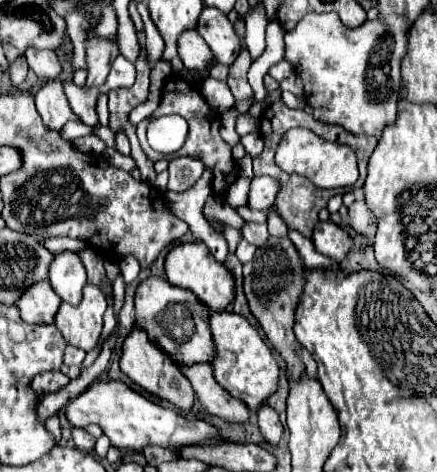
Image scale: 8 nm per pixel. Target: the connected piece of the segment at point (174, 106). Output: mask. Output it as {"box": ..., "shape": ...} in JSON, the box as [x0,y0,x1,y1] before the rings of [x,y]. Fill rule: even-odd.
{"box":[137,75,239,193],"shape":[[[171,75],[163,87],[163,95],[161,95],[161,103],[157,107],[157,111],[153,113],[153,117],[161,117],[165,113],[177,113],[181,117],[187,119],[189,123],[189,133],[187,133],[187,141],[185,145],[171,153],[171,155],[165,155],[165,153],[159,153],[159,151],[153,151],[147,143],[147,137],[145,137],[145,131],[147,131],[147,125],[149,125],[149,119],[141,121],[137,125],[137,137],[139,137],[139,143],[143,147],[143,151],[147,153],[147,157],[151,161],[159,161],[159,159],[175,159],[175,157],[183,157],[183,155],[189,155],[189,157],[197,157],[205,163],[205,167],[209,167],[213,171],[213,191],[215,193],[223,193],[227,191],[227,187],[239,177],[239,171],[235,171],[235,163],[233,163],[233,157],[231,157],[231,145],[227,145],[221,135],[219,135],[219,129],[221,129],[221,115],[217,111],[213,111],[207,101],[203,99],[203,95],[191,85],[185,81],[183,75]]]}

